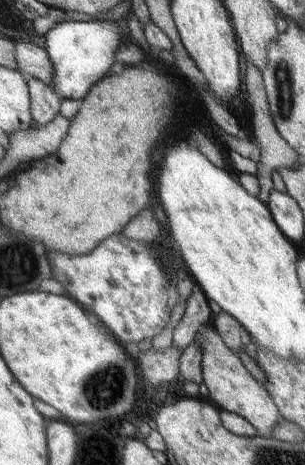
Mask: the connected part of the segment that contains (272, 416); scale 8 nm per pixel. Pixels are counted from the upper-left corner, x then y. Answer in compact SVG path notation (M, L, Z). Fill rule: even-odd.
M211 322L204 324L198 330L195 341L200 343L200 347L204 351L202 354L203 382L209 389L210 397L216 401L220 410L244 416L257 429L258 436L272 437L272 428L278 426L278 422L284 418L265 387L252 378L241 359L226 347Z

